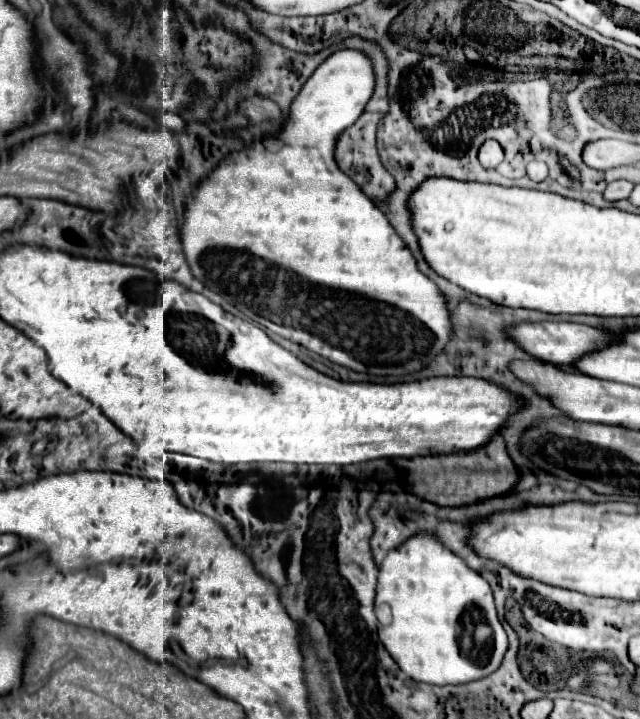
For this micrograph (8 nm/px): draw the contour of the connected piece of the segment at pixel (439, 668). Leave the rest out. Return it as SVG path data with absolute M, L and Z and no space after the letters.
M413 534L405 544L387 554L377 570L375 600L381 600L391 608L391 622L377 628L379 640L399 668L413 680L435 686L467 684L493 674L501 666L507 652L507 634L497 620L489 582L451 550L445 550L437 534Z

